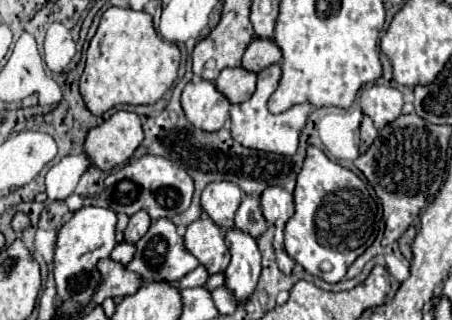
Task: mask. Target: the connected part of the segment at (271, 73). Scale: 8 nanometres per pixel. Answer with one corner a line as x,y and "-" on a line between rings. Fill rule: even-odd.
271,65
271,67
263,69
257,75
257,89
251,95
251,99
247,99
239,105
231,105
231,135
237,143
241,143
243,147
249,147
249,149
271,151
271,153
279,153
279,155
295,155
297,143
299,143
299,133
301,133
301,129
309,117
311,105
291,107
279,115
271,115
267,109
267,99
277,89
279,79
281,79
281,67
279,65

